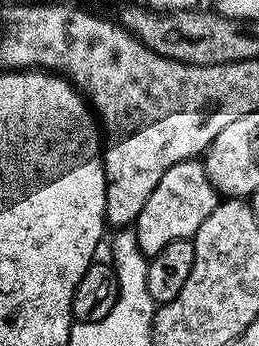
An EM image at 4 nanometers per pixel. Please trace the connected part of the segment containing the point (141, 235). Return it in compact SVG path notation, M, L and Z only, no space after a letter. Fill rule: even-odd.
M201 160L181 161L176 163L176 167L168 167L168 171L164 171L164 179L156 183L156 191L148 195L144 211L140 211L132 226L142 254L149 259L164 251L168 243L193 238L194 233L200 231L200 223L212 215L219 200L220 194L212 187Z

